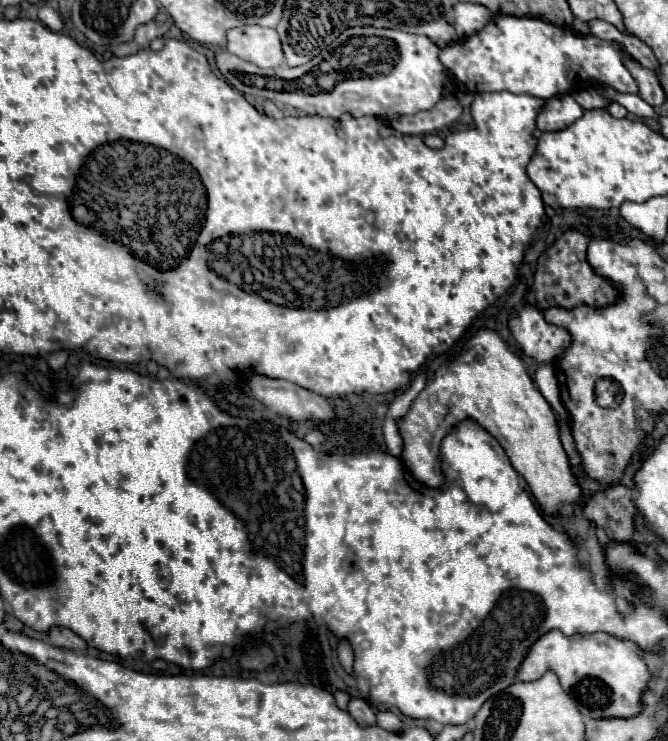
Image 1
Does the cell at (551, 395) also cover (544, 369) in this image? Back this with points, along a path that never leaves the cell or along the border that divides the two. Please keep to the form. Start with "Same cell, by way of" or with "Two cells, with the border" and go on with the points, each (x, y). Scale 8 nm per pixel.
Same cell, by way of (545, 382)

